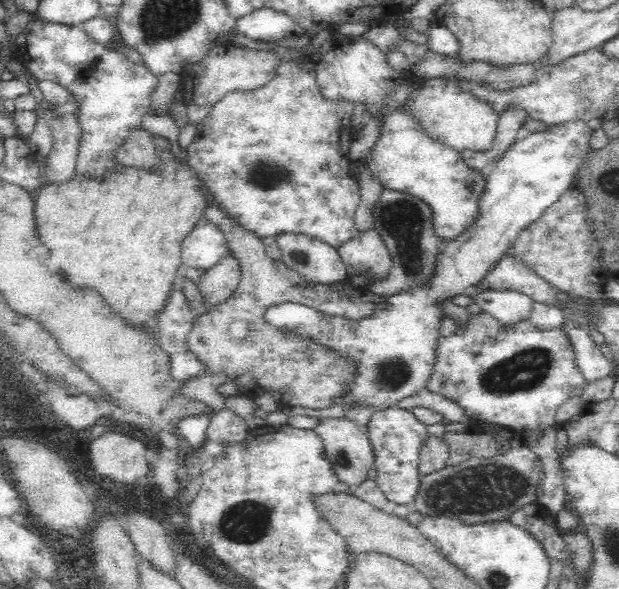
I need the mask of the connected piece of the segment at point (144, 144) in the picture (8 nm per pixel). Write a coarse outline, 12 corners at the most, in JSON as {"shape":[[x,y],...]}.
{"shape":[[135,126],[113,148],[121,166],[149,166],[155,146],[149,132]]}

